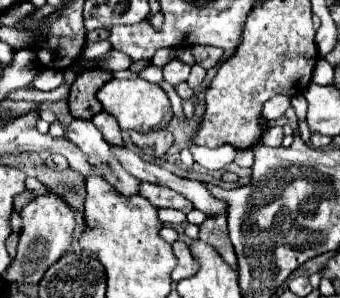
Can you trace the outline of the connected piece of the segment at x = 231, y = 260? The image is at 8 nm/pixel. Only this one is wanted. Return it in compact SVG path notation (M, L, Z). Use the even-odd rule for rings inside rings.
M224 216L206 218L206 220L200 224L198 240L210 244L212 248L216 246L218 254L222 256L222 260L228 262L230 266L236 266L236 254L234 254L232 242L228 240L228 228L226 228L226 218L224 218Z

